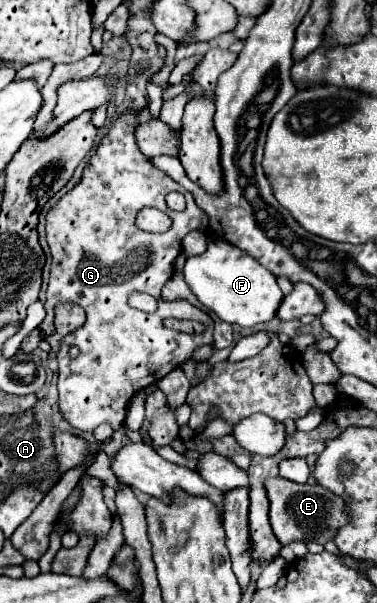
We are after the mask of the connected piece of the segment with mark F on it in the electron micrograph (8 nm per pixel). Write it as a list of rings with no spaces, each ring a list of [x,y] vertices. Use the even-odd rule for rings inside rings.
[[[209,240],[207,250],[201,256],[187,258],[183,276],[199,302],[229,324],[251,328],[269,322],[275,318],[279,302],[283,300],[283,292],[279,290],[275,276],[227,240]]]

